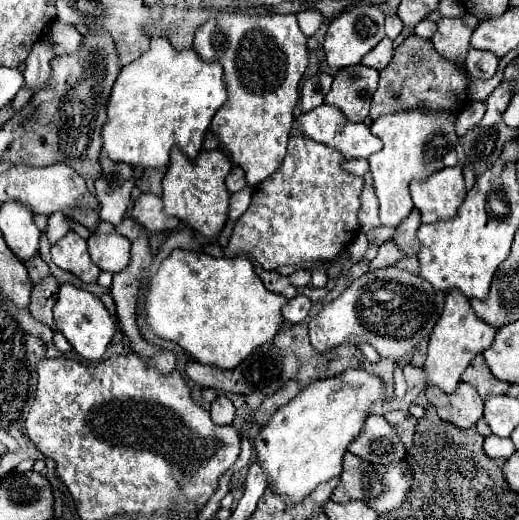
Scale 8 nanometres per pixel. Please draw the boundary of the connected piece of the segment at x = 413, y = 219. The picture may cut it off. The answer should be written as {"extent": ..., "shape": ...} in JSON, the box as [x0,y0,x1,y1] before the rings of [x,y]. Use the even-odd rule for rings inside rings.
{"extent":[394,209,420,255],"shape":[[[414,209],[398,227],[394,233],[394,243],[406,253],[406,255],[418,255],[420,241],[416,237],[416,231],[420,227],[420,211]]]}

